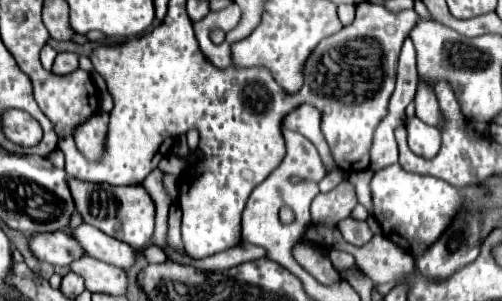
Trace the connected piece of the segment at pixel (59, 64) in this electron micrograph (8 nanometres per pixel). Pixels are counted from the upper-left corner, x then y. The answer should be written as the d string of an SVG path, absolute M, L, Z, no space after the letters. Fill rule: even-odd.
M60 52L54 60L54 66L52 66L52 72L54 74L70 74L78 68L78 54L72 54L72 52Z

